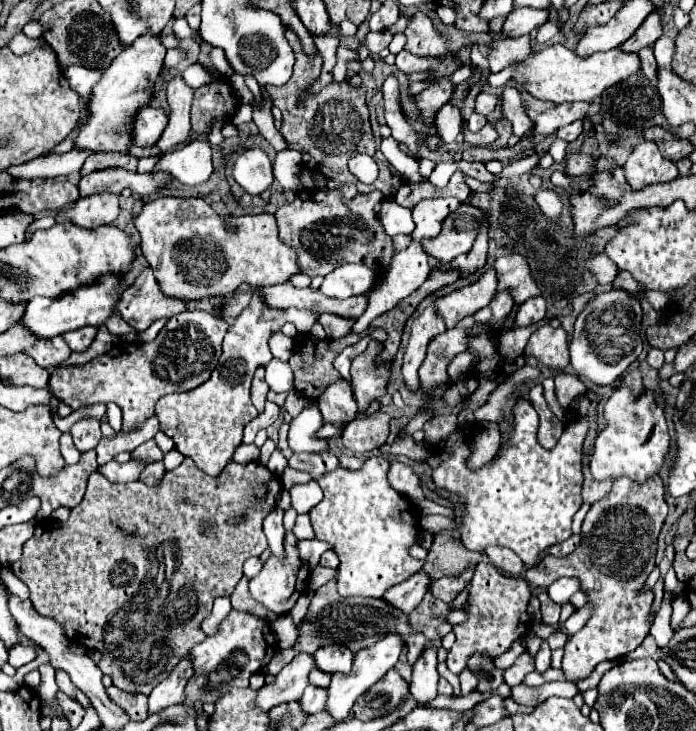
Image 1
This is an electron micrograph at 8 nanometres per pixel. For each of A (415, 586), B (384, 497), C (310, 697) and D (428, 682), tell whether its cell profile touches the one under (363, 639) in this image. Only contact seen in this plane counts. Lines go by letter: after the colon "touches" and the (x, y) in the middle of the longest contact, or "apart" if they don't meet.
A: touches (393, 606)
B: touches (352, 596)
C: apart
D: touches (421, 654)

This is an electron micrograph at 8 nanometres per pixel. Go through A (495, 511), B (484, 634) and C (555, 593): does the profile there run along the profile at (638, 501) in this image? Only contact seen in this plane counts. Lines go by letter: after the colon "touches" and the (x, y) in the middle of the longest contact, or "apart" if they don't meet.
A: touches (509, 549)
B: touches (510, 574)
C: touches (566, 577)

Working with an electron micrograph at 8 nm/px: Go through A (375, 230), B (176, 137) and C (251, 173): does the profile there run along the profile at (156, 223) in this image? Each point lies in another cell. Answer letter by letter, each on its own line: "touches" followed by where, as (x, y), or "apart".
A: touches (286, 243)
B: apart
C: apart

